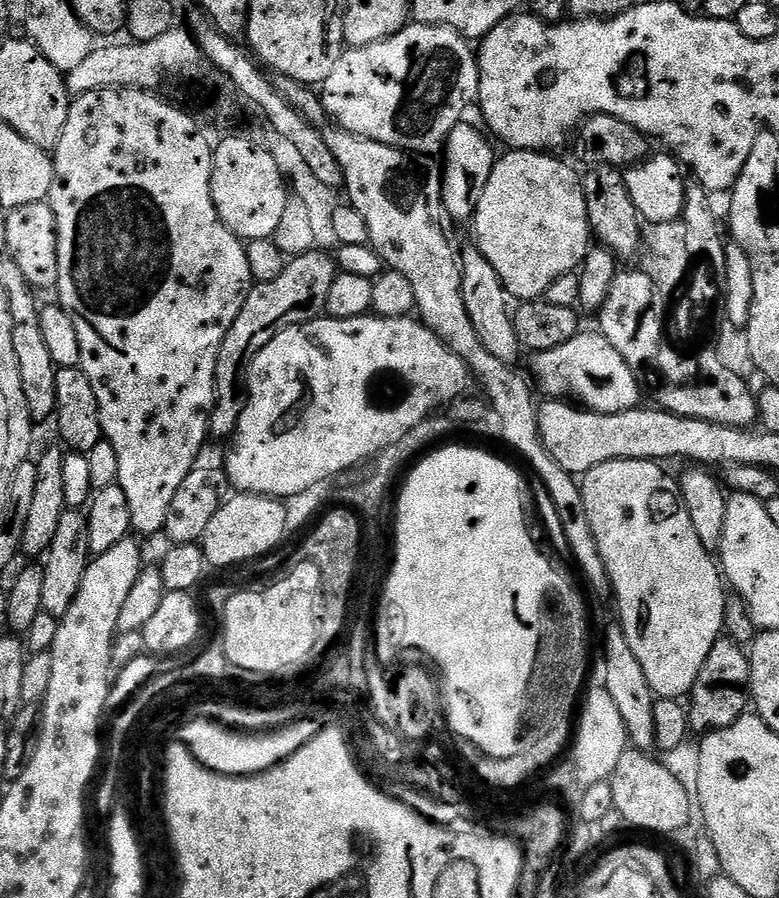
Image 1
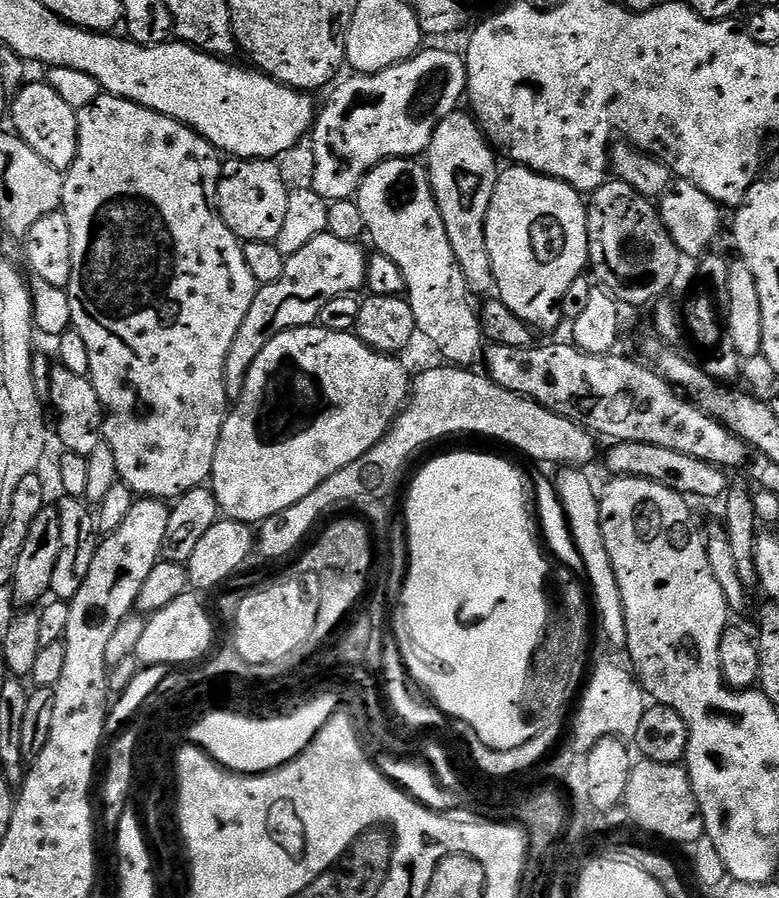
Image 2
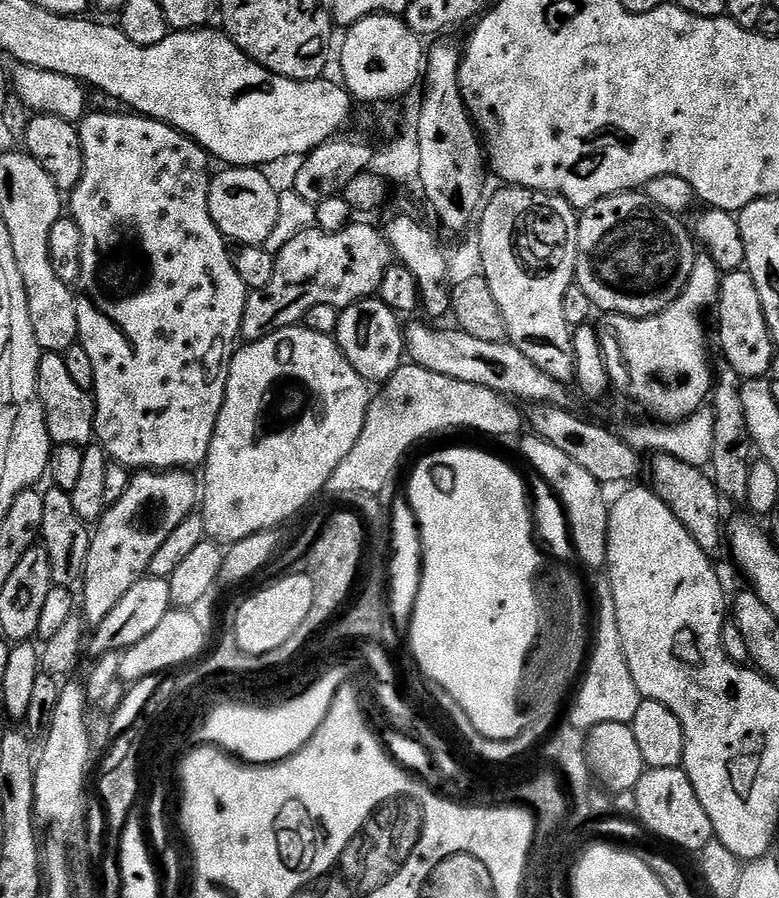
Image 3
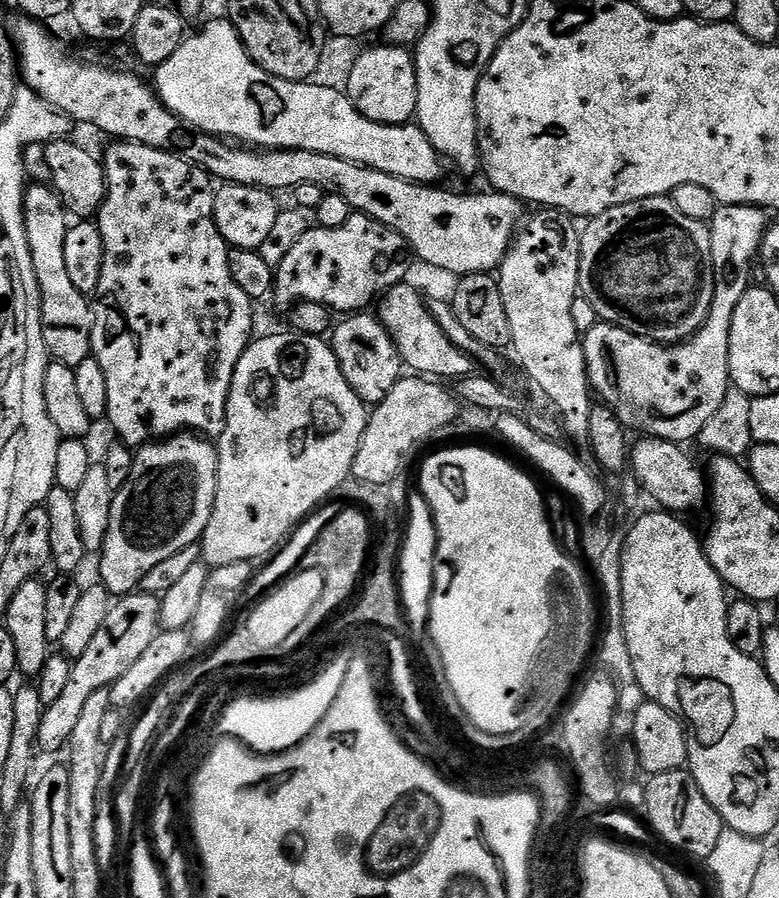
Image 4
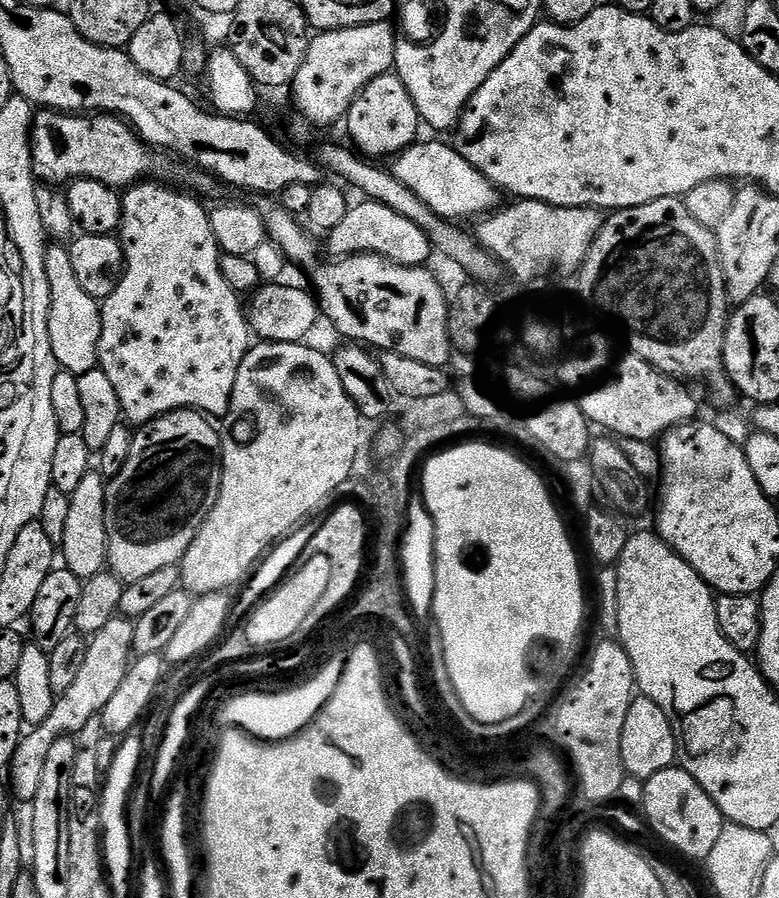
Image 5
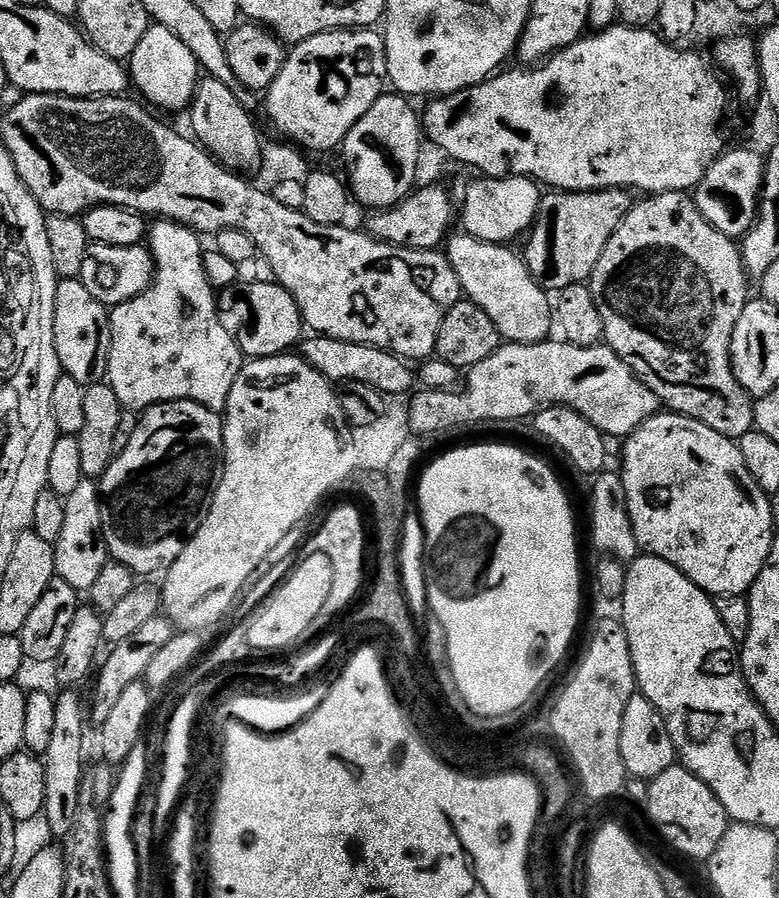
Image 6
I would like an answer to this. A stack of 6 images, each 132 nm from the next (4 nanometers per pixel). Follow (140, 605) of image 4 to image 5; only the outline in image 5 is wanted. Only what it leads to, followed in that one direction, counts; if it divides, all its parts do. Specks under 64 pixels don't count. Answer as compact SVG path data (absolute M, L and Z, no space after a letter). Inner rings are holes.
M117 614L113 620L106 622L98 634L88 640L86 659L70 690L56 697L54 710L50 710L50 718L46 722L35 725L20 737L18 750L14 750L12 765L6 769L6 780L10 792L17 800L31 802L36 799L42 783L42 773L46 767L46 757L54 742L75 737L90 722L90 718L100 715L100 711L110 702L110 698L122 686L122 678L126 678L128 669L134 659L134 623L127 616Z

